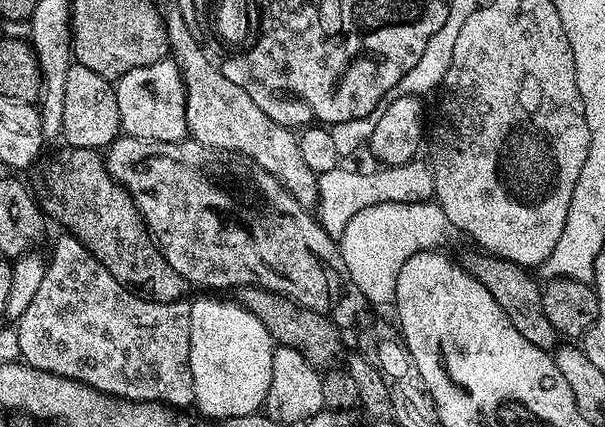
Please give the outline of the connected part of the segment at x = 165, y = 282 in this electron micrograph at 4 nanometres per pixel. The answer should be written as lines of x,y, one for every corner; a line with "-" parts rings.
64,148
48,174
46,210
104,265
114,280
128,287
133,294
151,298
153,302
179,302
185,297
184,278
166,264
156,249
139,208
128,191
110,176
101,151

